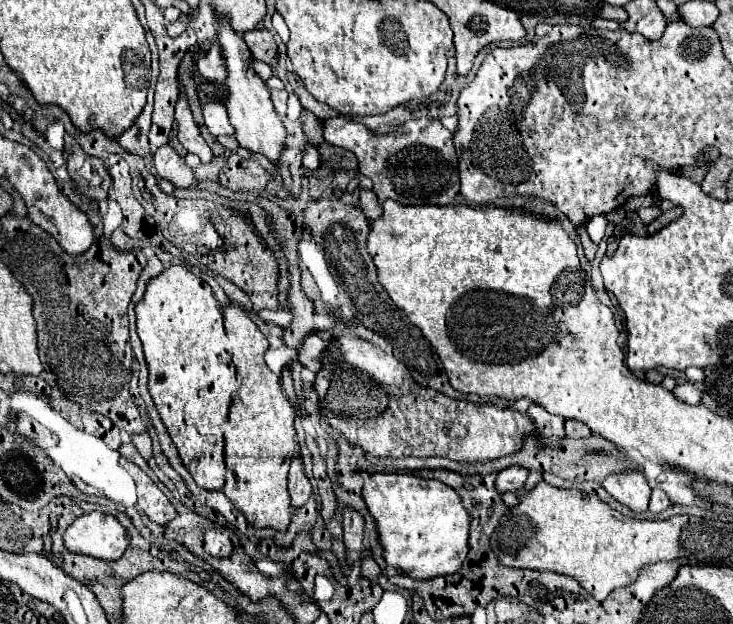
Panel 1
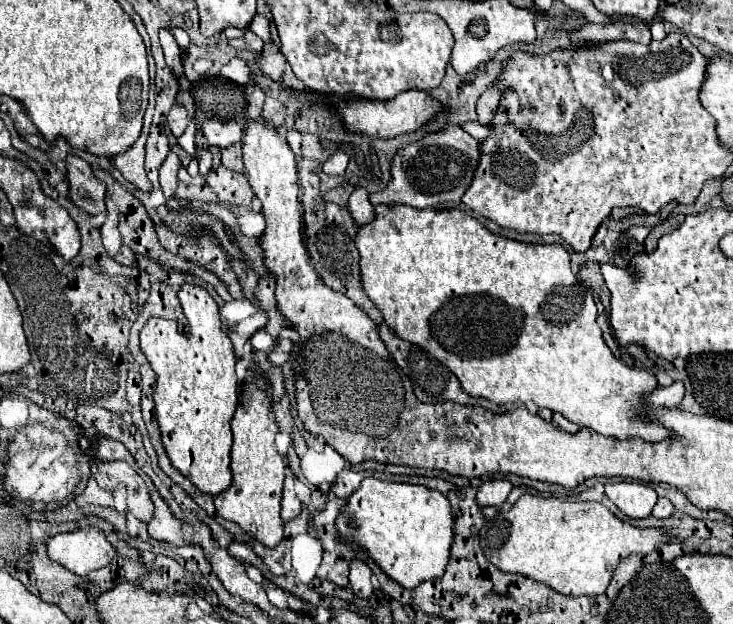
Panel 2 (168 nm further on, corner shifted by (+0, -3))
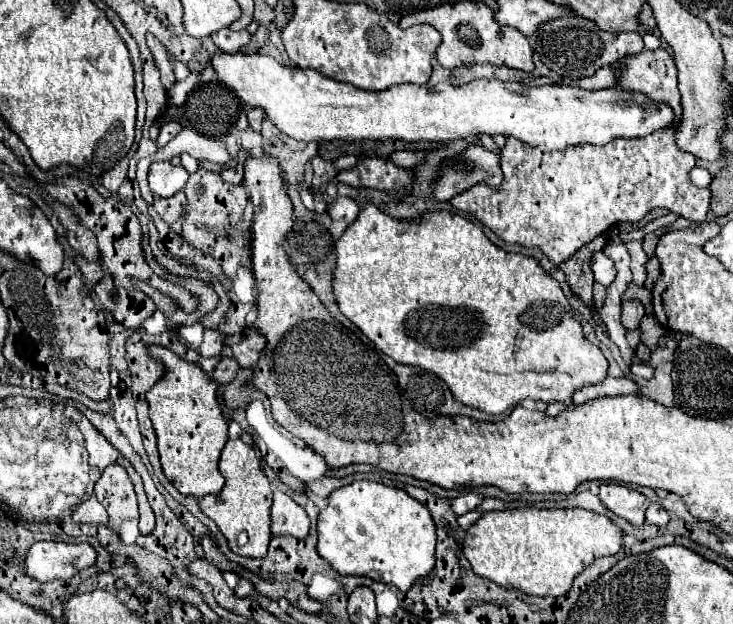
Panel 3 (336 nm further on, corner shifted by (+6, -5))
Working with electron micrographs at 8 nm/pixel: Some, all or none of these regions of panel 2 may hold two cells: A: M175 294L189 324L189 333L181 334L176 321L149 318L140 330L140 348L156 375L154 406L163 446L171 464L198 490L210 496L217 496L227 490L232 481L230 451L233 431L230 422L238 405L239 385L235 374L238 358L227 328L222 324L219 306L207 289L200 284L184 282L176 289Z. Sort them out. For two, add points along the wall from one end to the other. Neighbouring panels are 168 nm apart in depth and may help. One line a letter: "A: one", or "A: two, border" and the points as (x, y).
A: one

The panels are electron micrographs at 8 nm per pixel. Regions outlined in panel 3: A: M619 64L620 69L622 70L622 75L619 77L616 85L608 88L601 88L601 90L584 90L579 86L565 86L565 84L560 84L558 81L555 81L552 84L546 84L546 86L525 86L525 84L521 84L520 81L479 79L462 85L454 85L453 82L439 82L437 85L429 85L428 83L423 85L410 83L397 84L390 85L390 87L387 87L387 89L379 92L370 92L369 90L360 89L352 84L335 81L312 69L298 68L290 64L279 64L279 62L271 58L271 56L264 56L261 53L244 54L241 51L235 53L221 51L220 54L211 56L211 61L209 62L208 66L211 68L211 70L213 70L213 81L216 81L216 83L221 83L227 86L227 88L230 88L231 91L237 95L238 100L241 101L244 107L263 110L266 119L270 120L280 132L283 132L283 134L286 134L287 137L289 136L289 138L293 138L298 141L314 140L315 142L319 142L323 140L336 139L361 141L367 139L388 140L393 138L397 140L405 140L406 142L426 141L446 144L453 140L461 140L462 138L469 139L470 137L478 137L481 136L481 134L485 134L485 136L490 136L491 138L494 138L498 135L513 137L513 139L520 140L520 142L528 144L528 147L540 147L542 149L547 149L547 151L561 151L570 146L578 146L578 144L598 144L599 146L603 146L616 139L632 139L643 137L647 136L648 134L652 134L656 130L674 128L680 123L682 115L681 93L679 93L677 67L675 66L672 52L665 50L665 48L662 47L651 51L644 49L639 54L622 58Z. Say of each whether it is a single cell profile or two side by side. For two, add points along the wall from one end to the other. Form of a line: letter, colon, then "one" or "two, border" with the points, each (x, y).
A: two, border (616, 85), (623, 89), (642, 92), (657, 101), (664, 101), (680, 117)

